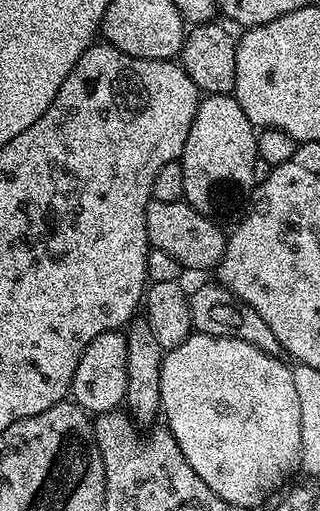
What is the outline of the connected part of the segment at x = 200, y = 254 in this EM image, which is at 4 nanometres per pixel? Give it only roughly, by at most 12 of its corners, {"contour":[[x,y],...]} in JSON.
{"contour":[[152,201],[149,244],[211,272],[226,231],[189,203]]}

